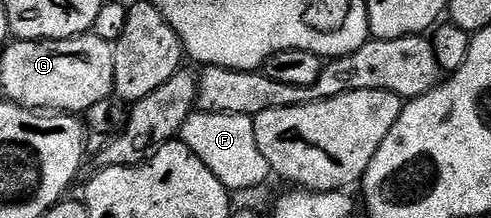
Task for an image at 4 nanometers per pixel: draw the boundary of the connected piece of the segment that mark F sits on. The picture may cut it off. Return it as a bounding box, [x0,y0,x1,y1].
[181,113,273,192]

